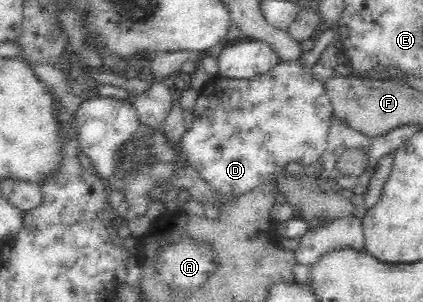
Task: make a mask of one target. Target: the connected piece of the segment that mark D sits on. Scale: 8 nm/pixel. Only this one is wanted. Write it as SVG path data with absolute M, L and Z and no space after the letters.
M329 28L304 46L295 59L281 61L266 73L246 79L231 79L216 76L207 81L197 97L194 120L183 134L183 153L189 163L199 171L209 188L226 196L238 195L272 180L285 171L289 162L303 166L317 165L326 147L326 136L333 114L324 82L315 79L311 67L319 55L335 40L337 29Z

